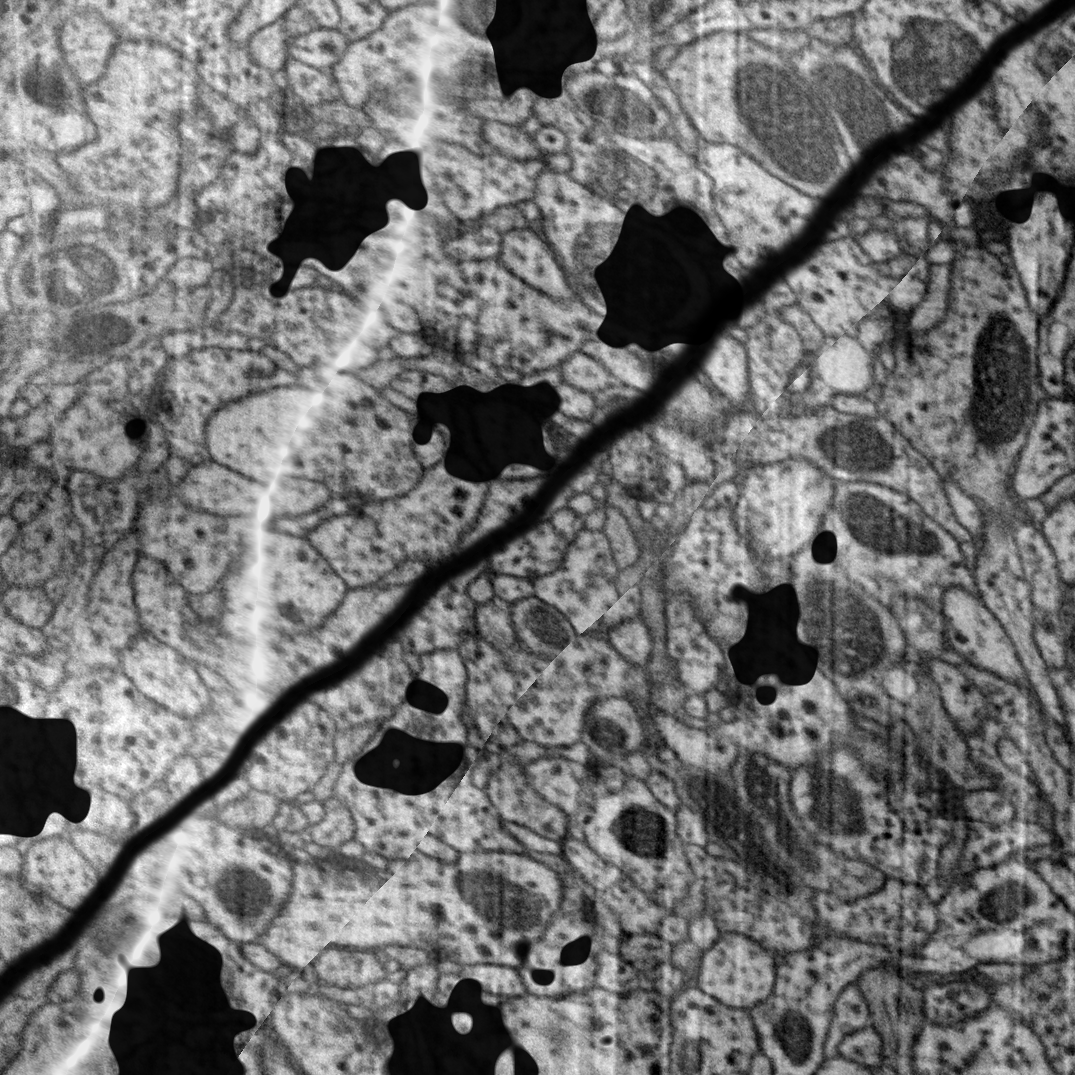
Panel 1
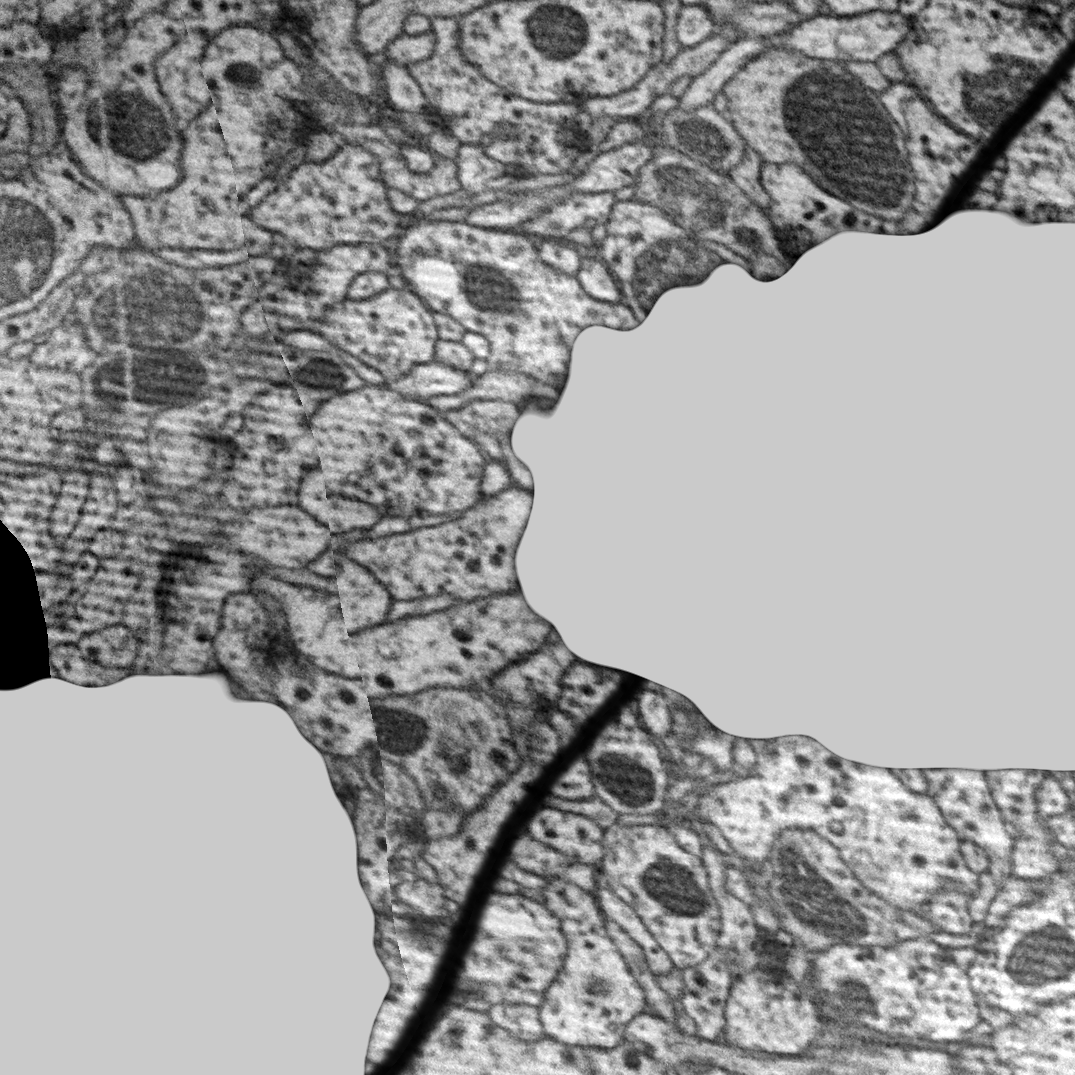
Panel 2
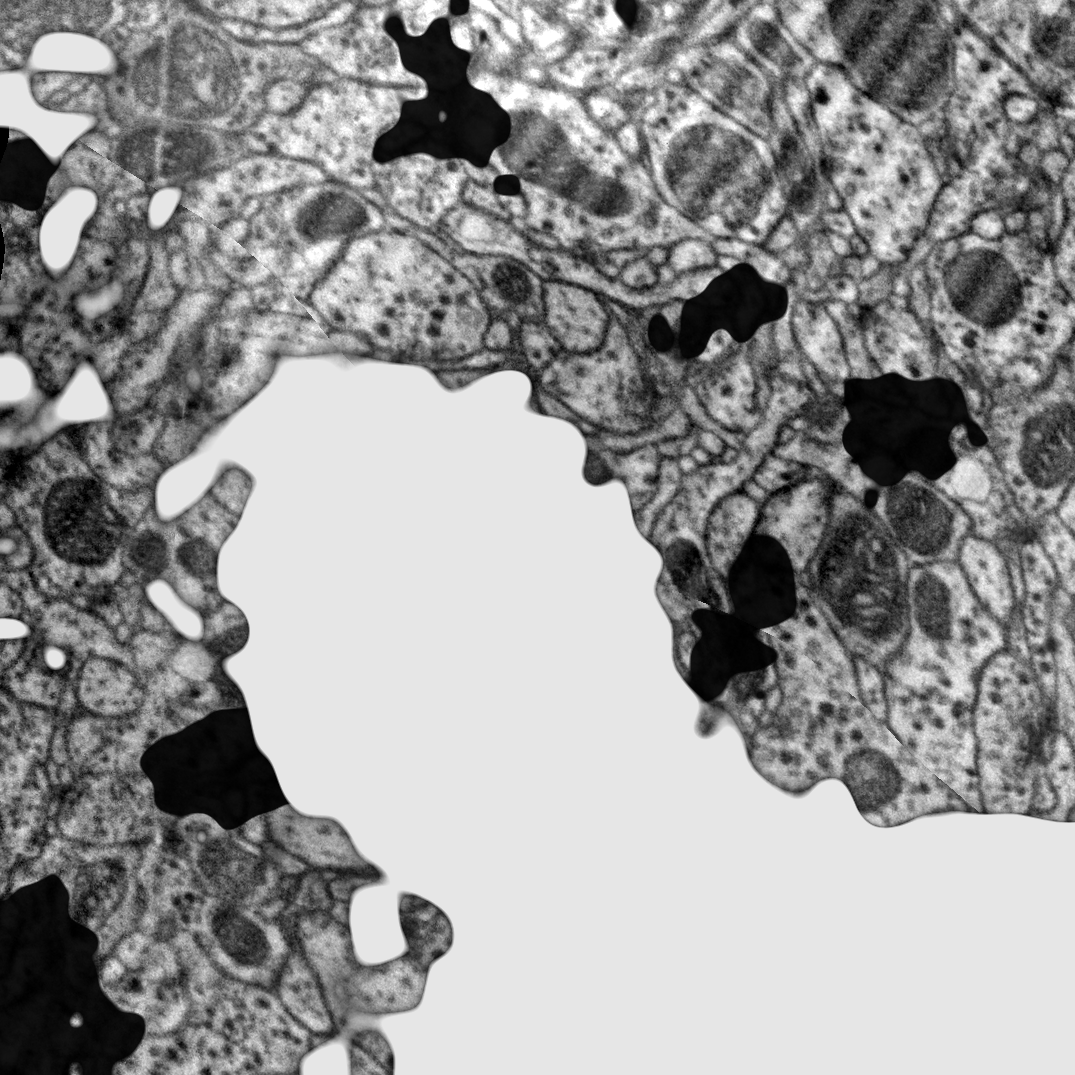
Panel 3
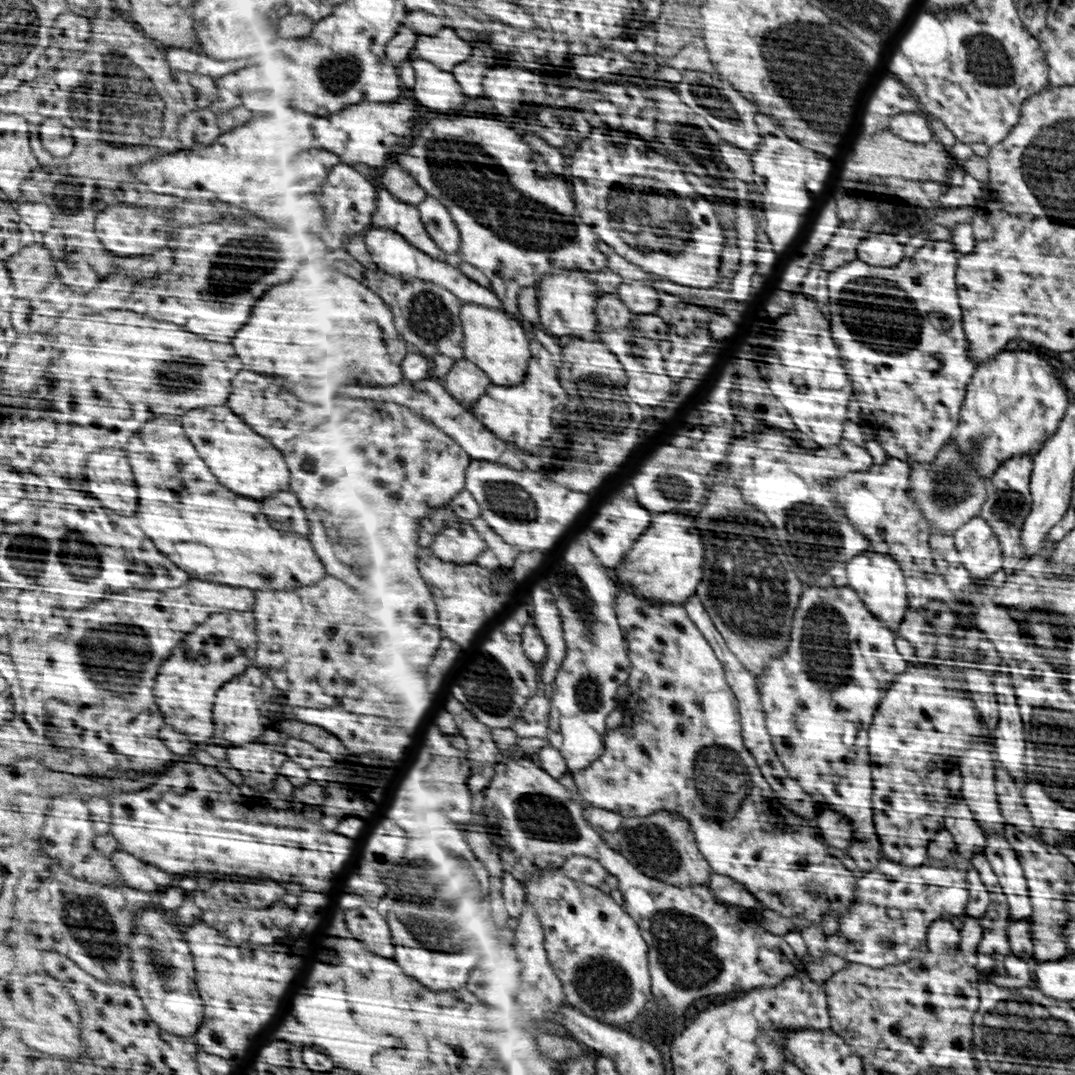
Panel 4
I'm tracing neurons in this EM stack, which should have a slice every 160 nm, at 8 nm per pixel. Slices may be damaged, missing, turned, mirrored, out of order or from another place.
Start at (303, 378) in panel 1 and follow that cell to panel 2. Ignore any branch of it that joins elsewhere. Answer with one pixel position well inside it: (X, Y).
(433, 379)

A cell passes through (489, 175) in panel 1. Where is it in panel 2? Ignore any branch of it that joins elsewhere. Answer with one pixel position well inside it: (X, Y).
(557, 221)

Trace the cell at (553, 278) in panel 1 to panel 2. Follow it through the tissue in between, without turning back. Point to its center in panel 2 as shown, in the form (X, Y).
(596, 278)

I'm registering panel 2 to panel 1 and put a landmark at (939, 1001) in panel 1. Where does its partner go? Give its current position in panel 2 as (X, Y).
(970, 1060)

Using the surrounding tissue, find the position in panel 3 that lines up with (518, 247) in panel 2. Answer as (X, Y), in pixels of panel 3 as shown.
(562, 110)

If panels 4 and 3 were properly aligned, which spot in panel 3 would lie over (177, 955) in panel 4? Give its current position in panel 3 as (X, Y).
(302, 940)

